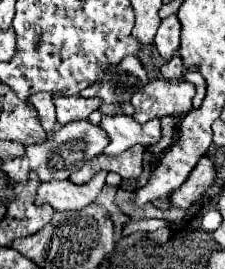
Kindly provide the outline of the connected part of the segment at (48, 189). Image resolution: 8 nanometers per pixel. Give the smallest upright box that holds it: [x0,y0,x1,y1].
[36,172,106,212]

